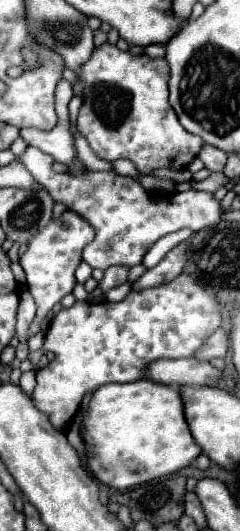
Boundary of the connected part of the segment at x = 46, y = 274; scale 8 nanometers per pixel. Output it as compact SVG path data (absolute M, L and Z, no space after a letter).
M64 211L58 221L50 221L50 223L48 223L42 231L38 231L38 233L34 235L34 239L28 243L28 251L20 257L20 265L22 265L22 269L24 269L24 273L26 273L26 285L28 285L28 291L32 293L32 297L34 297L34 301L36 301L36 305L38 305L38 313L36 313L32 325L29 326L27 340L19 343L16 347L16 357L18 357L20 361L28 357L29 350L27 341L38 331L40 321L48 315L48 311L50 311L56 303L60 303L60 299L62 299L64 295L72 293L72 287L74 287L74 283L76 283L74 271L76 271L76 267L78 267L80 261L82 261L82 249L86 247L86 243L88 243L92 237L94 237L94 229L92 229L90 225L86 225L86 221L84 221L82 217L78 217L76 213Z

